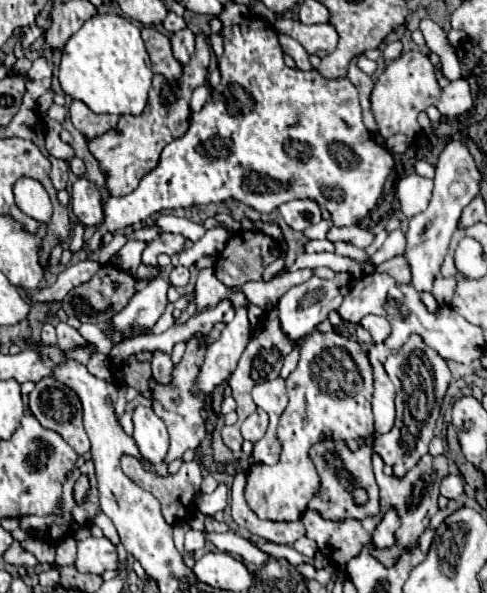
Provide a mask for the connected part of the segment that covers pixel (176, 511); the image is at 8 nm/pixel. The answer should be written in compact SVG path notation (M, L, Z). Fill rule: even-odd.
M122 457L122 471L134 483L158 497L166 523L174 525L190 517L192 513L192 495L198 491L198 471L196 461L182 463L180 471L174 475L158 475L142 467L142 461L134 457Z

